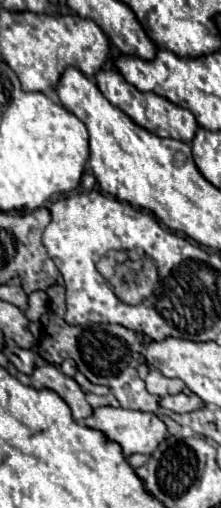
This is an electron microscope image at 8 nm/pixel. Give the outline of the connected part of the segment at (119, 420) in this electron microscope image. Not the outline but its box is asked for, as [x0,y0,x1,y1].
[84,407,166,457]

